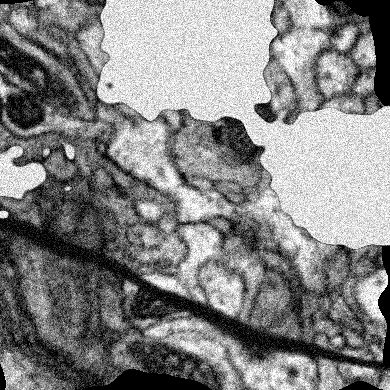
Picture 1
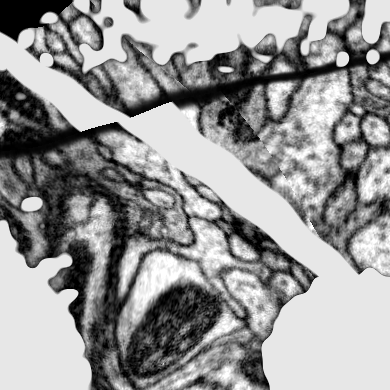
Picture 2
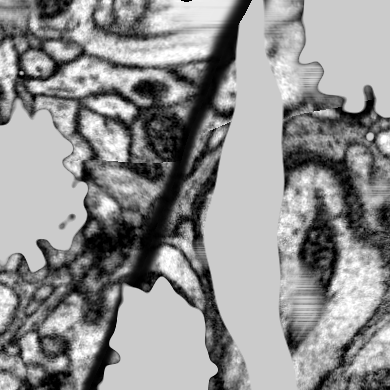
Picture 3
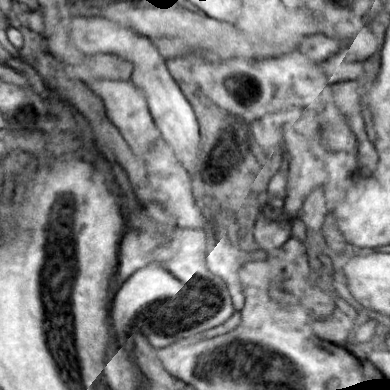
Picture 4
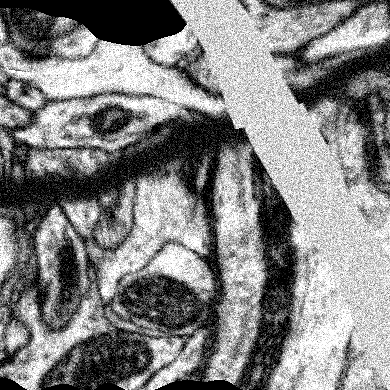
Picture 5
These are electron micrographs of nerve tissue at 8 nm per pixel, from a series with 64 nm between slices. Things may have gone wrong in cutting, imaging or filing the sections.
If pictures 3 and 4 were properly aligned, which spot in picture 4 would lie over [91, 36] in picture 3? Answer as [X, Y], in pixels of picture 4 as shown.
[300, 29]

